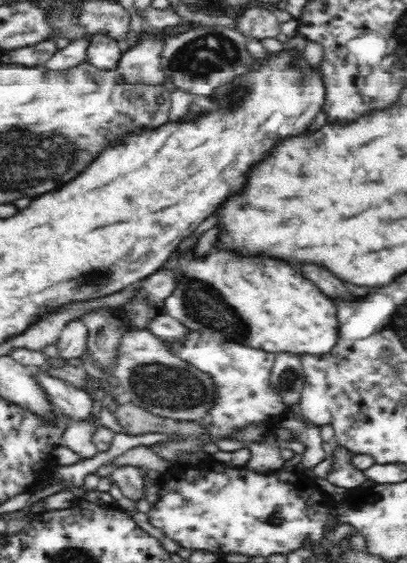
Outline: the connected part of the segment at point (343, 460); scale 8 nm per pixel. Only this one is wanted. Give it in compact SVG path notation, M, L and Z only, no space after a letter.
M337 446L333 452L333 463L327 482L337 487L352 490L361 487L368 481L361 470L356 469L351 462L353 454L342 446Z

